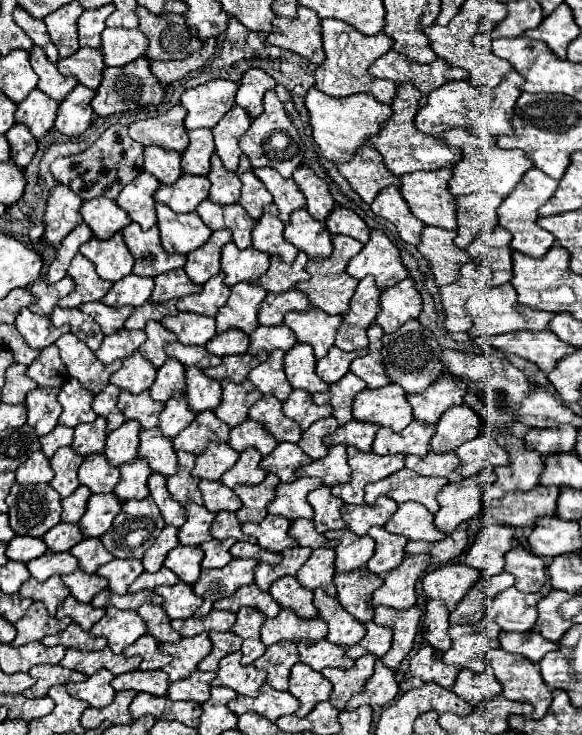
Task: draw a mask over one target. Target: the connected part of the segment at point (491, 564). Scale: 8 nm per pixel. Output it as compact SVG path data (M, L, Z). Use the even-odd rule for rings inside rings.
M492 523L486 525L470 551L466 553L466 565L478 569L482 575L498 575L504 571L504 555L512 549L514 531L510 527Z

